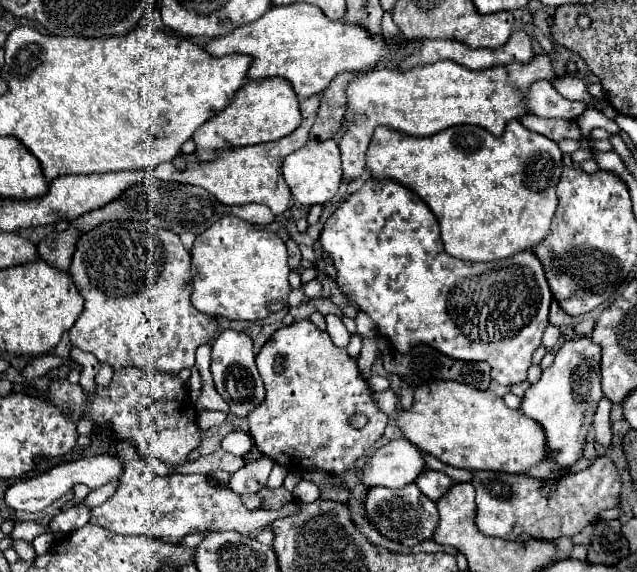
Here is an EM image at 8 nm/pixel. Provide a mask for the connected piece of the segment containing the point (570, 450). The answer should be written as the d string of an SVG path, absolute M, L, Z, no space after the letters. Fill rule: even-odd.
M574 338L564 342L558 350L554 364L542 370L542 378L532 384L524 398L520 412L538 422L546 434L546 460L552 460L562 472L552 472L542 478L542 492L552 494L556 482L564 478L564 472L570 470L580 458L584 444L588 440L588 430L594 422L596 404L602 398L600 390L600 348L590 342L590 338Z

